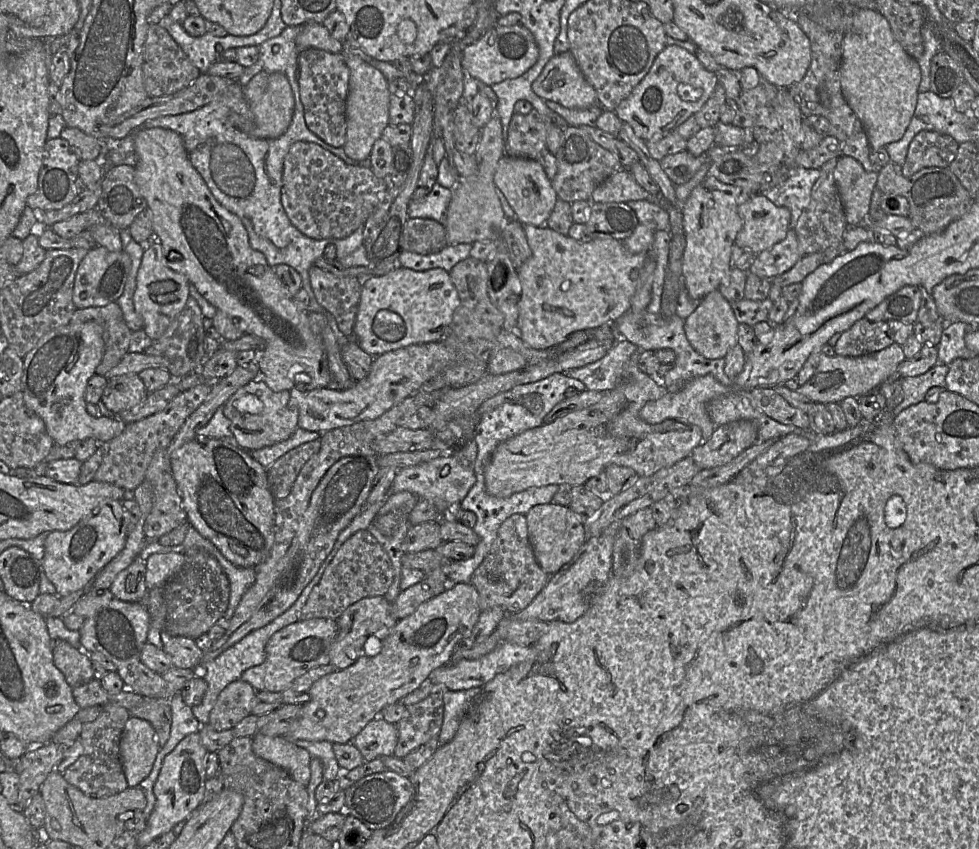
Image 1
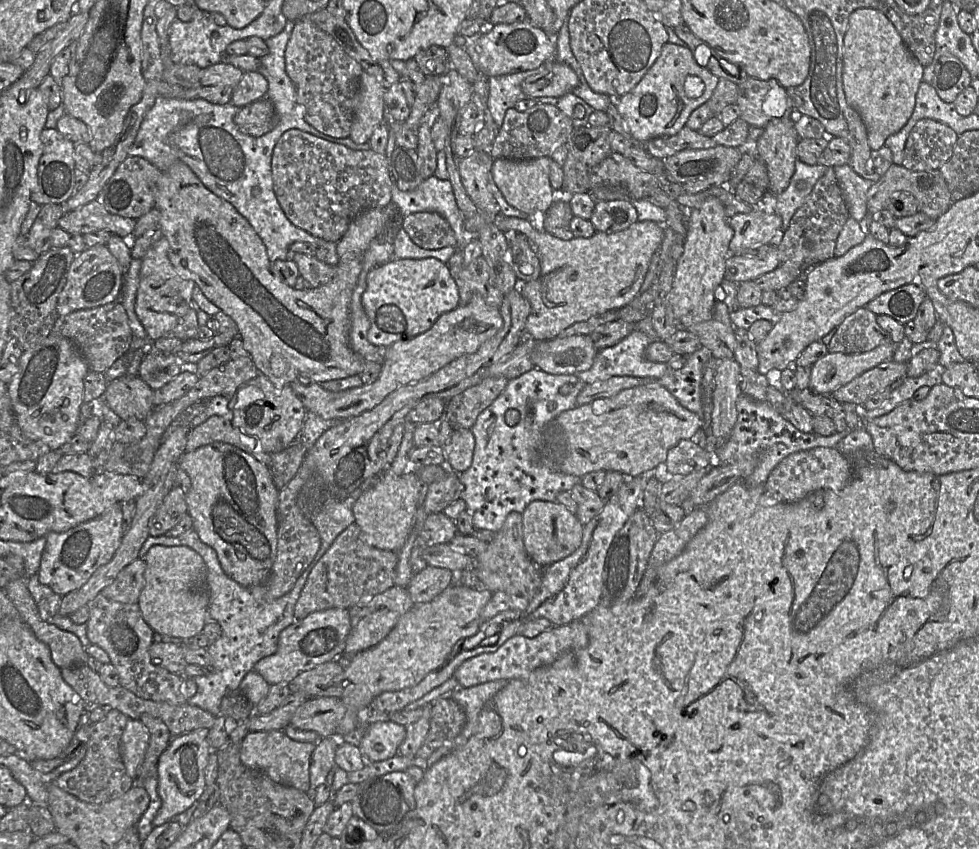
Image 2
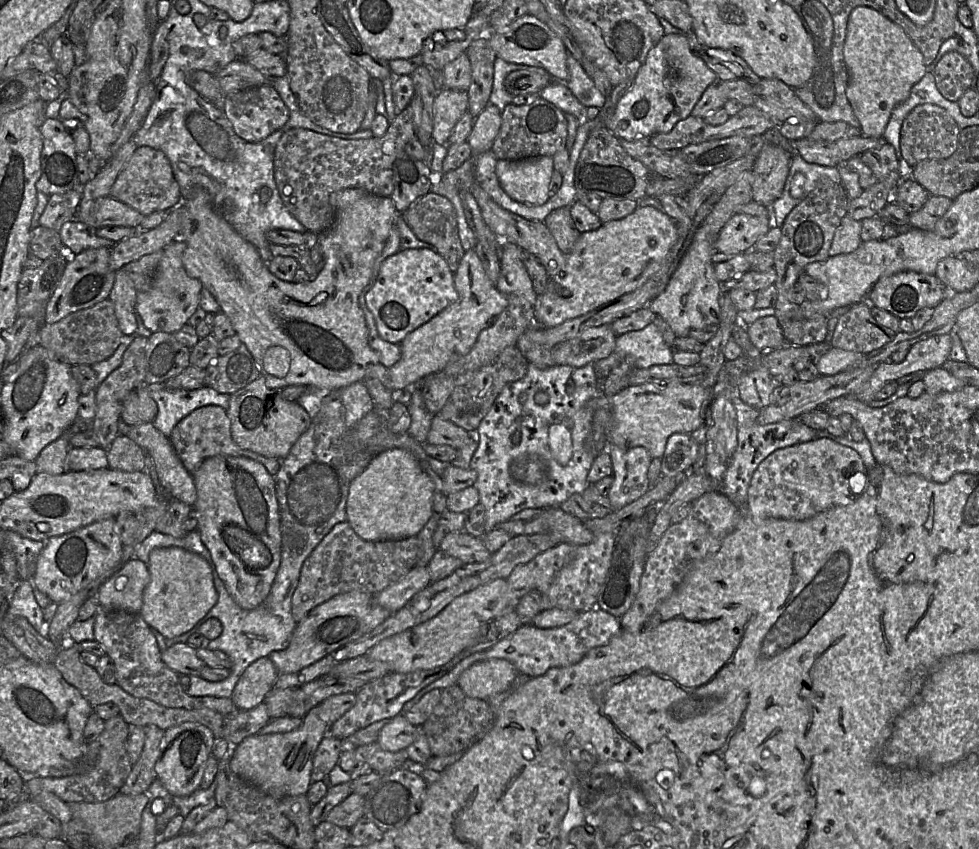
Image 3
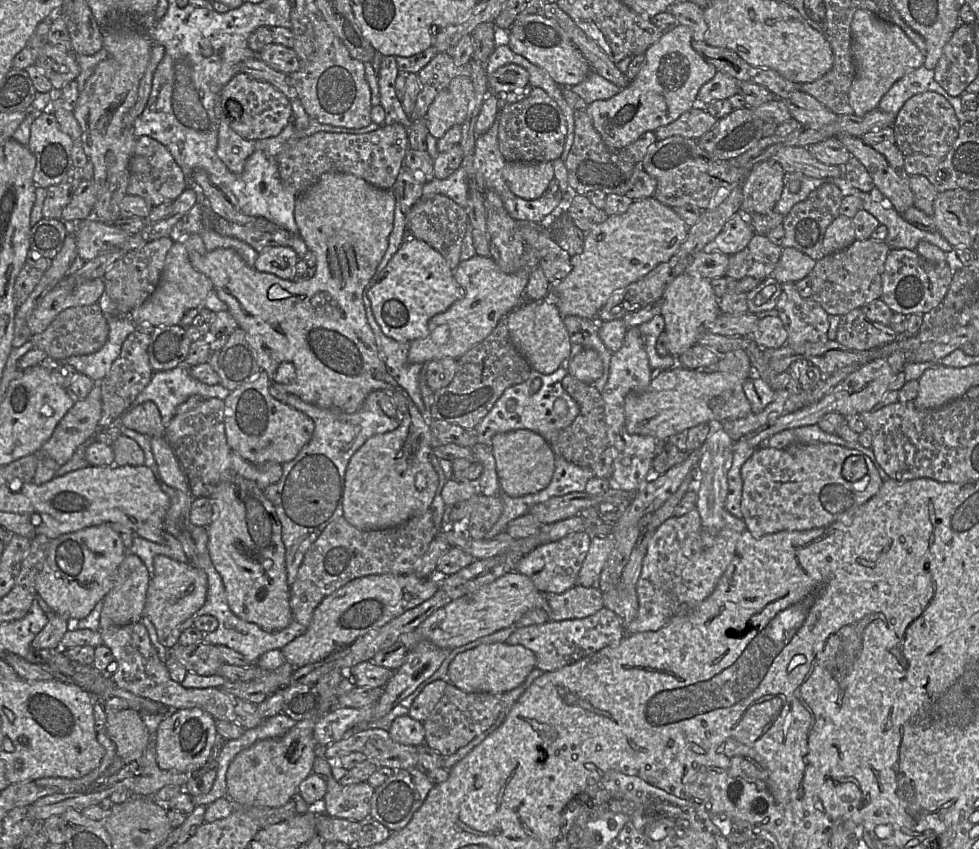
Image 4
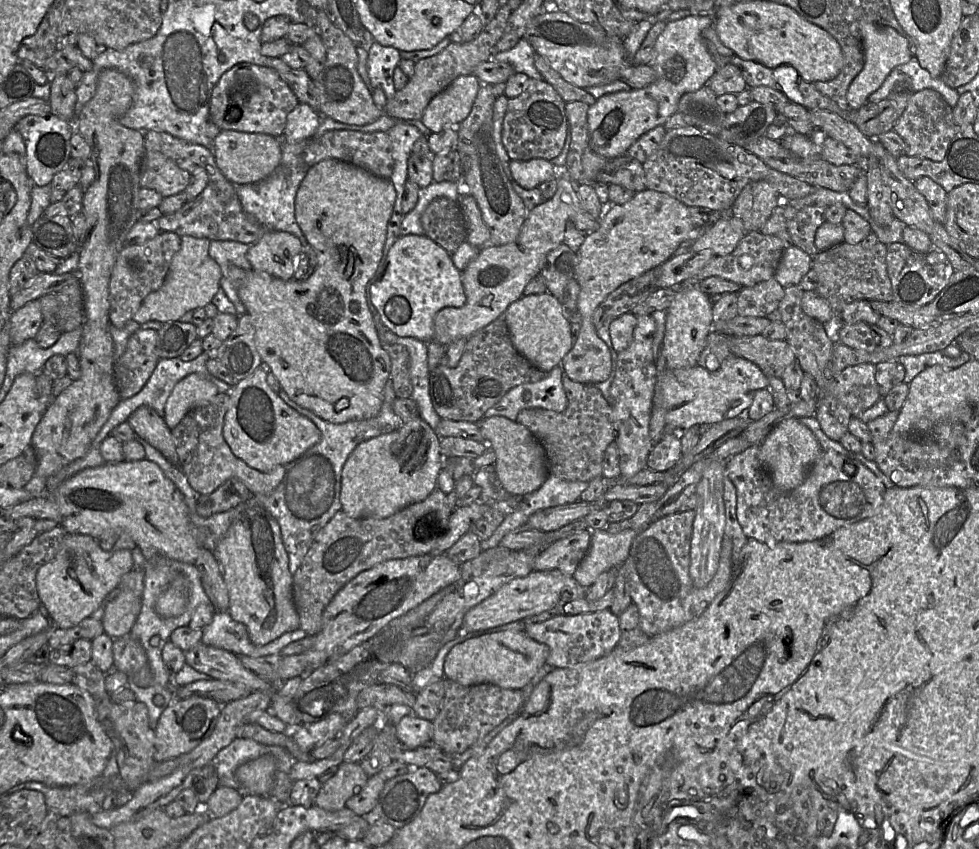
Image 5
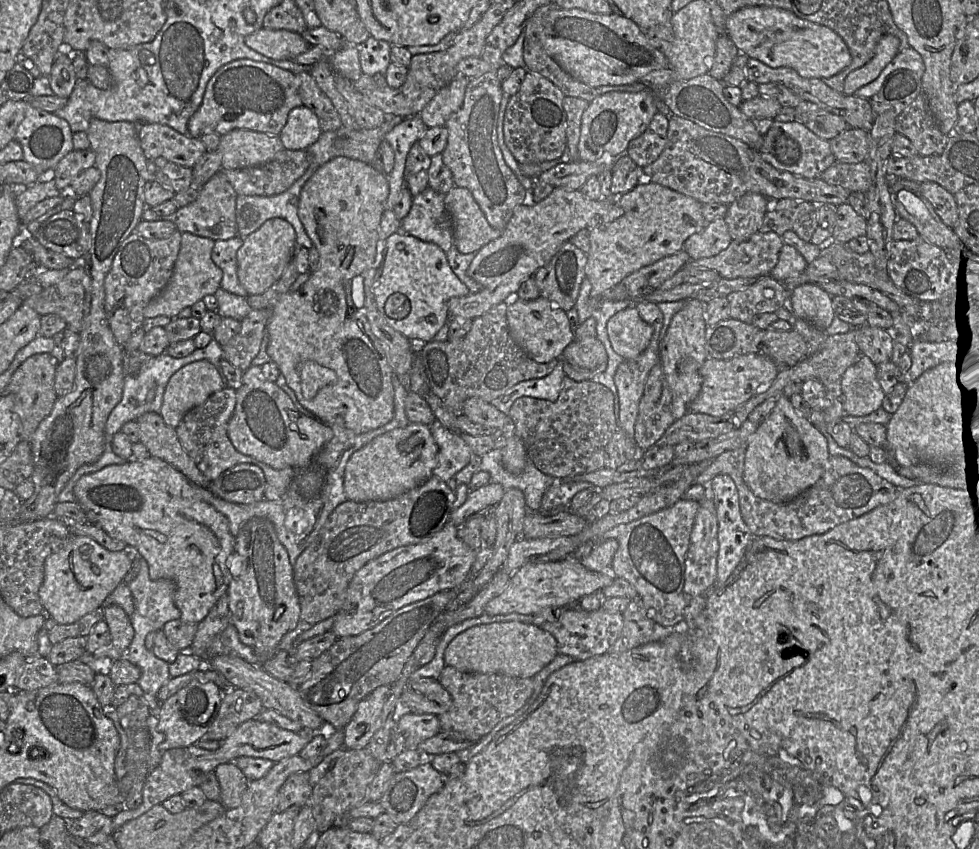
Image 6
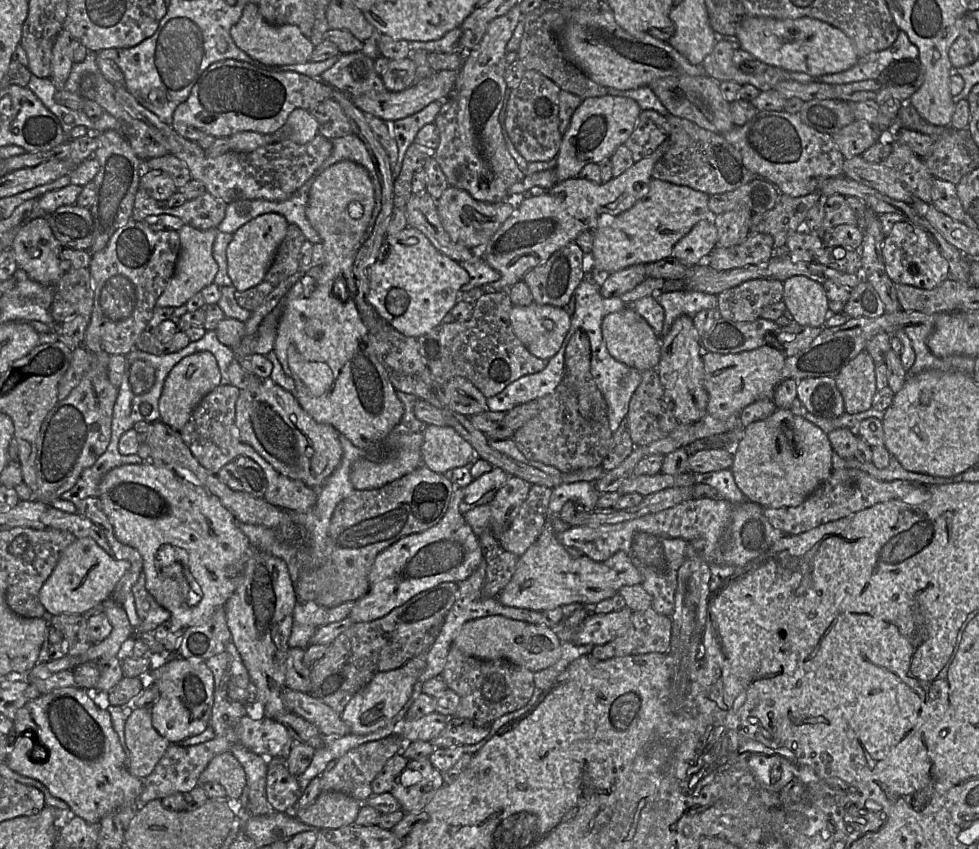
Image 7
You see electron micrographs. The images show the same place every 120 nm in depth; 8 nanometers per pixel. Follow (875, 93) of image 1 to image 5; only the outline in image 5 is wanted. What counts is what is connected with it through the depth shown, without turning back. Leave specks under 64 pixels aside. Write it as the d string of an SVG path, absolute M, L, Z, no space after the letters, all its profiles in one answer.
M864 22L860 26L864 67L851 82L846 98L852 110L859 110L868 102L869 96L885 81L890 72L897 66L905 64L913 57L908 41L894 28L873 22Z

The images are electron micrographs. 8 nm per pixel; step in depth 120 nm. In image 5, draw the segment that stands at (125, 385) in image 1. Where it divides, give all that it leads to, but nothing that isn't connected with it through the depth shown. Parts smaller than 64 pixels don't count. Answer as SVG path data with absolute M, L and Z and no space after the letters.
M148 406L138 408L126 422L130 424L138 437L153 446L172 464L178 466L179 457L171 429L153 408Z

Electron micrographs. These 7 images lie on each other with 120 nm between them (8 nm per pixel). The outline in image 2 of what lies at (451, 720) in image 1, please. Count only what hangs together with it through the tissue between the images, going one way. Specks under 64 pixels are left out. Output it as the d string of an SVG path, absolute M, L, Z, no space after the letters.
M503 679L478 684L469 688L458 687L449 694L464 709L467 722L456 738L446 742L430 755L427 759L428 767L468 741L478 725L478 716L484 704L501 690L507 682L508 680Z

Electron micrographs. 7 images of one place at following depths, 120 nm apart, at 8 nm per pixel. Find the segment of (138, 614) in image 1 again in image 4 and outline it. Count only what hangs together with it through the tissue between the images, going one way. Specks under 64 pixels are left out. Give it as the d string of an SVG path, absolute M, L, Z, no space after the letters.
M132 623L121 627L100 629L103 644L107 646L115 660L116 671L112 680L120 688L137 696L160 702L169 710L200 708L209 713L215 720L226 720L250 729L262 723L257 705L242 700L219 688L185 688L171 679L168 668L158 656L151 643L146 628L140 623Z

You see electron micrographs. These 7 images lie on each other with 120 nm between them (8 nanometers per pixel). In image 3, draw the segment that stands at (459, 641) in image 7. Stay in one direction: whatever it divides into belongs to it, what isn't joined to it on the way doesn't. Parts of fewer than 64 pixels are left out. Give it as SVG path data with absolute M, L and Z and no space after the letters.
M492 658L472 664L461 673L457 684L467 696L488 700L506 691L517 674L509 661Z

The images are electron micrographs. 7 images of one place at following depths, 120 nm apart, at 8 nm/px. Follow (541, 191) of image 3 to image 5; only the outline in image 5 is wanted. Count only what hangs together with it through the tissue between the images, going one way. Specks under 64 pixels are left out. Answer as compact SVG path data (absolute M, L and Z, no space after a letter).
M541 158L531 160L511 160L509 163L513 179L525 189L538 188L543 182L557 178L557 168L551 161Z

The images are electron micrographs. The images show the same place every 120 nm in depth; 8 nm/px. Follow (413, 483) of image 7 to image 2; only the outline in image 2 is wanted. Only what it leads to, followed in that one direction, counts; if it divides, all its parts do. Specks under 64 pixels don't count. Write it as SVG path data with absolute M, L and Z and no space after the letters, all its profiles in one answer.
M352 523L337 536L311 570L295 604L295 619L330 608L349 609L386 591L395 585L397 563L397 552L369 545L360 527Z

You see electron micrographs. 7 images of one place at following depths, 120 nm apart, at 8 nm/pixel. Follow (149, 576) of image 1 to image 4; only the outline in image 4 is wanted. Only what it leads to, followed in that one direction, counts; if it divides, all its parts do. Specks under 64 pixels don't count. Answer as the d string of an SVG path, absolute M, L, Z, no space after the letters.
M157 555L153 560L154 574L146 592L144 615L154 625L158 640L164 643L175 627L196 613L205 603L208 591L206 573L190 563L181 563L166 556Z

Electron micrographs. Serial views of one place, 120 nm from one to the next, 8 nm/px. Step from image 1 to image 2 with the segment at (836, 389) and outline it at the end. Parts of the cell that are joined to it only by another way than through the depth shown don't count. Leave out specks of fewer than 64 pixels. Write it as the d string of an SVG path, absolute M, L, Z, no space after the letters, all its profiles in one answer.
M888 343L859 354L828 352L813 364L808 388L818 394L831 395L867 370L892 360L894 351L895 344Z

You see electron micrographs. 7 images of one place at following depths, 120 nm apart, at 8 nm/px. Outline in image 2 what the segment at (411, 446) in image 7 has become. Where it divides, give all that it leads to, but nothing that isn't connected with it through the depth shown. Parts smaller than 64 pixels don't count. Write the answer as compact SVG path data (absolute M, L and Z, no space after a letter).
M384 470L354 503L354 523L360 527L369 545L395 552L403 546L419 502L419 486L410 480L410 474L409 470L403 475Z

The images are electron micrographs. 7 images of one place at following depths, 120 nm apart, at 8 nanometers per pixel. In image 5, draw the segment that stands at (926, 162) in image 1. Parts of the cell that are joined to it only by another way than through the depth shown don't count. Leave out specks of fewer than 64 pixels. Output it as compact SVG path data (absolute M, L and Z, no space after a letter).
M926 88L912 94L893 129L905 142L904 154L937 162L945 158L951 141L960 130L960 126L954 121L953 108L946 103L941 94Z

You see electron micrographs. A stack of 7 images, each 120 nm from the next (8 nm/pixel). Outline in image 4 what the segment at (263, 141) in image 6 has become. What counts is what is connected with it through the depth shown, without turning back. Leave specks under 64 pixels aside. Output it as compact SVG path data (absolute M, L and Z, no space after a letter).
M220 120L216 153L230 172L242 173L247 158L255 149L254 140L243 139L225 120Z

